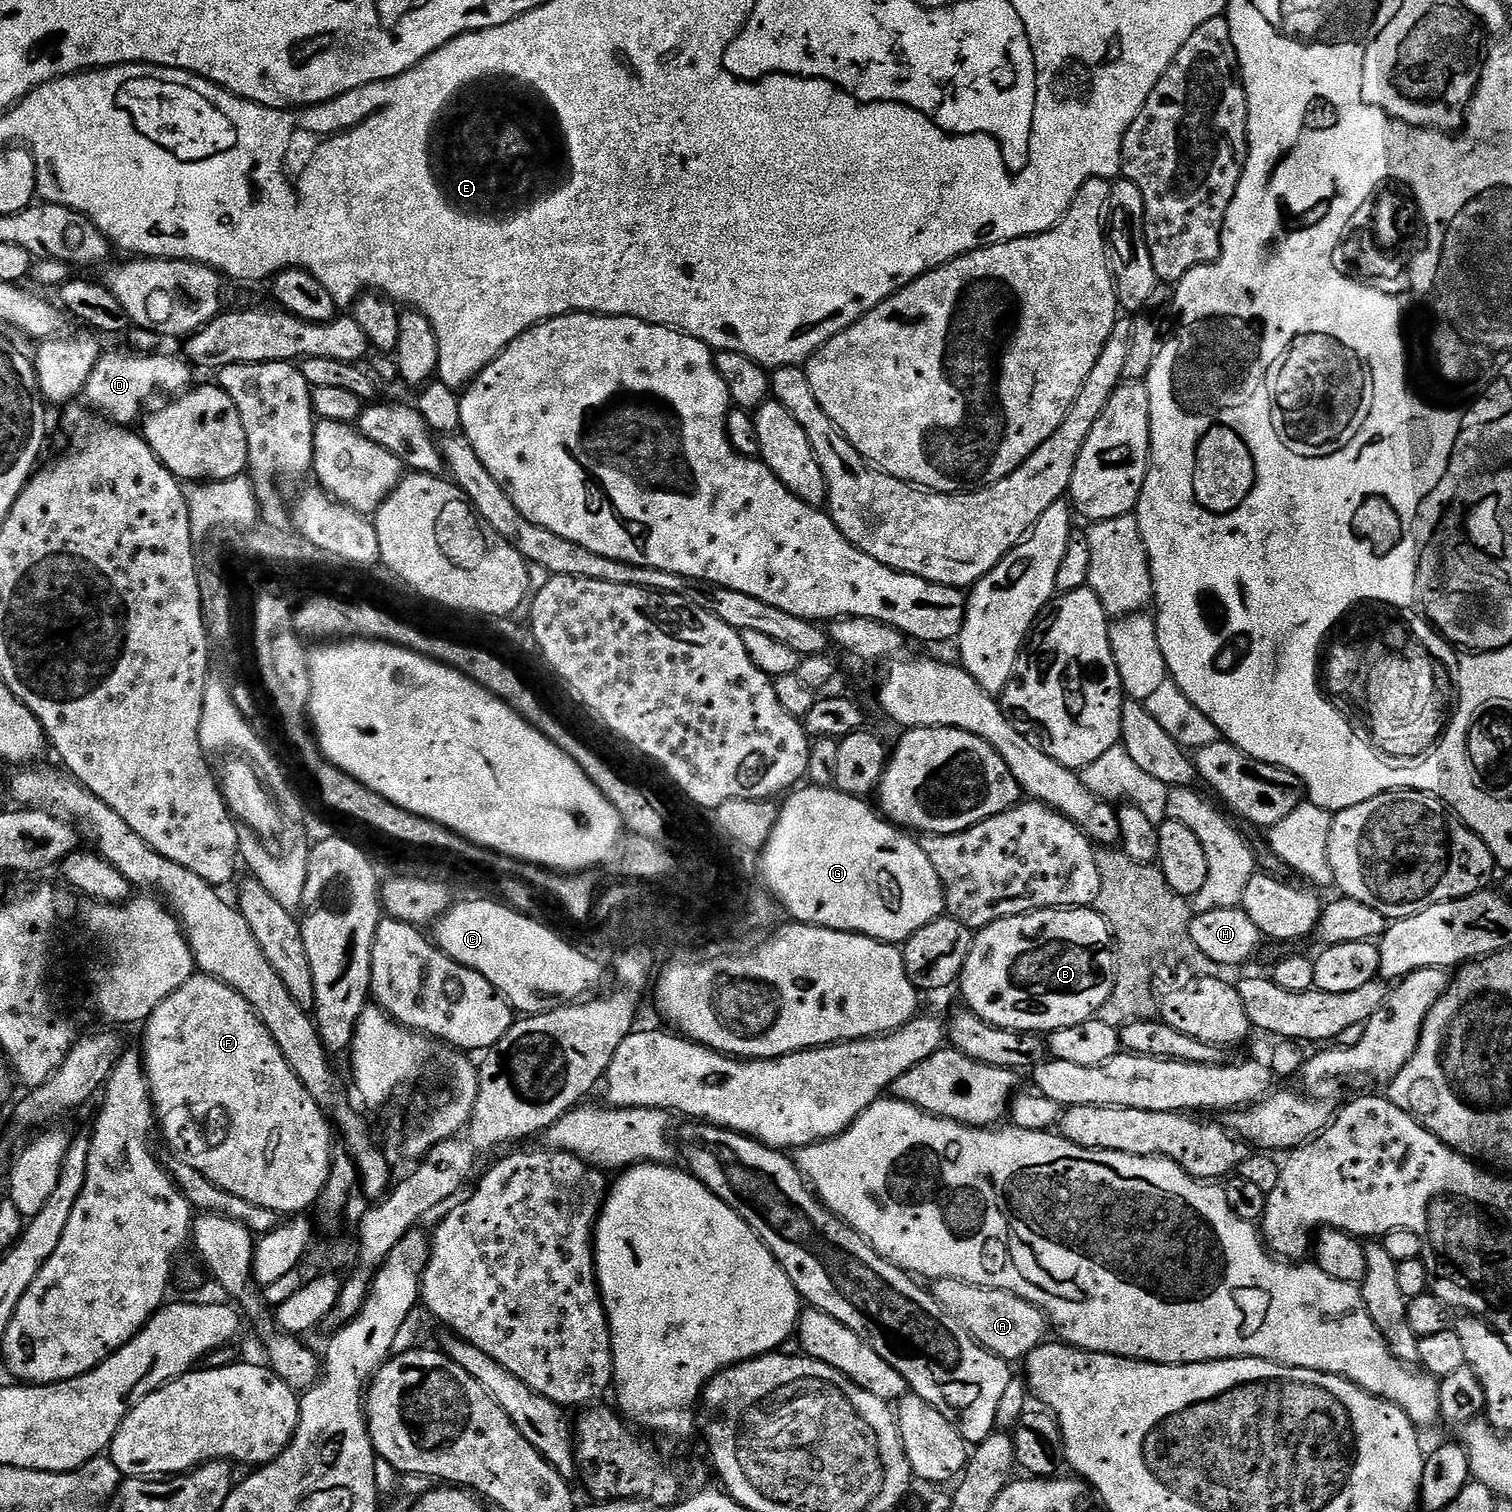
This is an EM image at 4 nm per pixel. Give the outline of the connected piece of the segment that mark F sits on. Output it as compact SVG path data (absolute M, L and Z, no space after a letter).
M194 974L170 998L166 998L154 1010L154 1014L146 1022L144 1032L144 1048L142 1047L142 1059L144 1062L144 1073L148 1076L148 1085L152 1095L152 1106L156 1109L156 1118L159 1131L164 1131L164 1140L169 1144L167 1146L170 1152L184 1163L188 1163L198 1170L216 1187L222 1191L237 1195L238 1198L245 1199L246 1202L253 1203L254 1206L265 1207L266 1210L274 1211L279 1214L292 1212L288 1214L304 1214L304 1212L313 1207L319 1201L322 1190L326 1186L326 1178L330 1174L330 1158L334 1147L334 1130L330 1125L329 1117L325 1109L321 1108L320 1103L302 1086L298 1074L290 1070L286 1058L282 1058L282 1050L274 1042L270 1030L258 1018L258 1014L230 986L226 986L221 980L215 980L212 976L203 974Z

